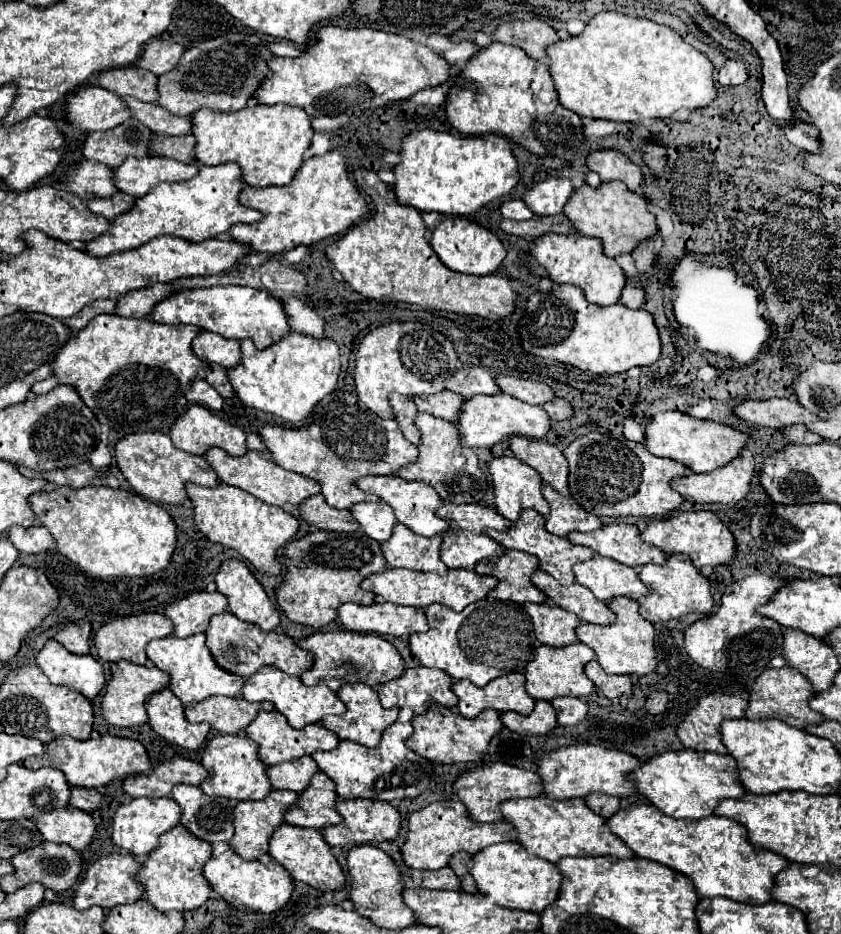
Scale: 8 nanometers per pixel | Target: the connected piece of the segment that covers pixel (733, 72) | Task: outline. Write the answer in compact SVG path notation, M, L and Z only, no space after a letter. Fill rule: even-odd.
M727 59L727 63L717 73L719 85L739 85L745 83L747 79L749 79L747 65L739 59Z

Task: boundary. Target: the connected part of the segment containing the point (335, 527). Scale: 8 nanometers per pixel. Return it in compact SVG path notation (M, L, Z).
M321 493L301 503L301 515L307 523L319 527L321 531L339 531L339 533L359 531L357 521L349 515L349 511L329 507L329 503L325 503L325 497Z

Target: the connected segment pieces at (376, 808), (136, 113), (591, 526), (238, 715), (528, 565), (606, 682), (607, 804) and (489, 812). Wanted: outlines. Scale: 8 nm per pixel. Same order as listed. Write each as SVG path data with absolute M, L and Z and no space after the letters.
M371 799L337 801L337 811L343 815L343 823L323 829L323 837L329 845L353 847L353 845L363 845L363 843L383 843L383 841L395 839L399 835L401 813L397 807L393 807L385 801L371 801Z
M125 99L125 103L133 109L133 117L137 117L141 123L145 123L155 133L167 133L167 135L189 135L193 129L191 117L177 117L171 111L161 109L157 103L141 103L139 99Z
M543 485L543 495L545 495L545 499L547 499L549 505L551 505L551 513L547 515L547 531L549 531L549 533L559 535L559 537L567 537L571 531L597 531L597 529L603 527L603 521L601 521L599 515L593 515L593 513L585 511L575 499L563 497L561 493L557 493L555 487Z
M209 697L205 701L187 705L185 717L189 723L207 721L219 733L237 735L257 717L261 709L275 711L275 705L269 701L249 703L241 697Z
M507 551L505 555L501 557L489 557L489 559L483 559L477 563L475 571L481 573L481 575L493 575L499 579L499 585L489 593L489 597L493 599L499 599L499 601L515 601L519 605L527 603L527 601L533 601L533 603L545 603L547 601L547 595L537 589L533 583L531 583L531 575L539 569L539 563L537 563L537 557L529 555L529 553L521 553L521 551Z
M591 661L585 665L585 675L595 683L595 687L607 699L617 699L621 695L627 695L627 697L633 695L633 681L629 675L609 675L601 671L601 665L597 661Z
M591 793L587 799L587 805L591 811L595 811L597 815L603 815L603 817L611 817L619 811L621 807L621 799L619 797L611 797L611 795L603 795L603 793Z
M493 763L493 765L485 765L485 767L479 767L475 771L469 771L469 773L461 773L453 787L455 787L455 793L459 795L459 799L467 805L471 819L481 821L481 823L503 821L501 803L505 803L509 799L543 795L541 777L535 771L519 769L519 767L507 765L507 763Z

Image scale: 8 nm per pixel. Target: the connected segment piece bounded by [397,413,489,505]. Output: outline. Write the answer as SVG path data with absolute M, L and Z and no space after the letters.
M419 413L415 419L423 439L419 443L419 459L407 467L397 471L403 479L417 479L429 483L443 499L443 503L477 503L489 491L489 483L485 473L481 471L475 449L461 447L461 435L457 439L457 427L445 419L437 419L429 413Z

